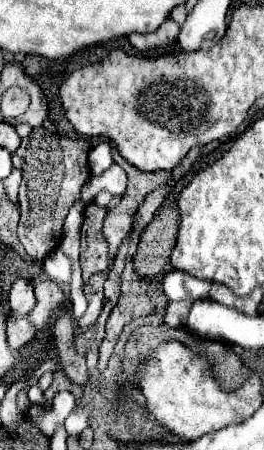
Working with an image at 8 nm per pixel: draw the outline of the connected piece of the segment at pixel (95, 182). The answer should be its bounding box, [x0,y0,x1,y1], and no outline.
[82,165,128,203]

